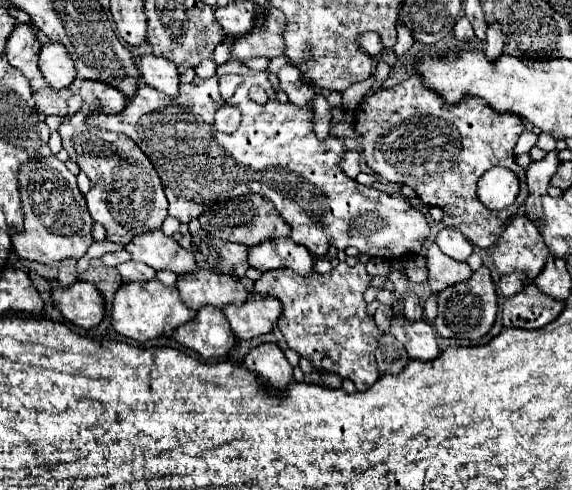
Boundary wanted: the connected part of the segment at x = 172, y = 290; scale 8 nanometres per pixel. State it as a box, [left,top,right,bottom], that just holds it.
[111,280,195,342]

